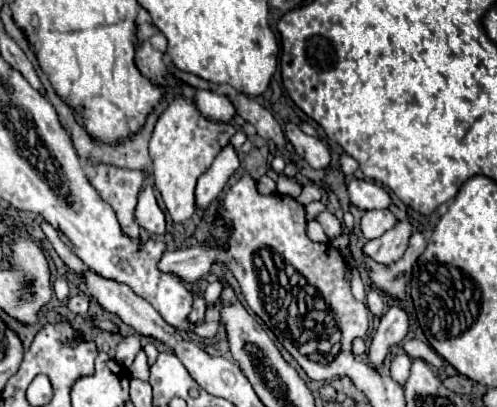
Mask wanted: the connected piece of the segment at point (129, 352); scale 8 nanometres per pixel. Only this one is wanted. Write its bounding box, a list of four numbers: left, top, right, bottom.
[116,336,140,368]

